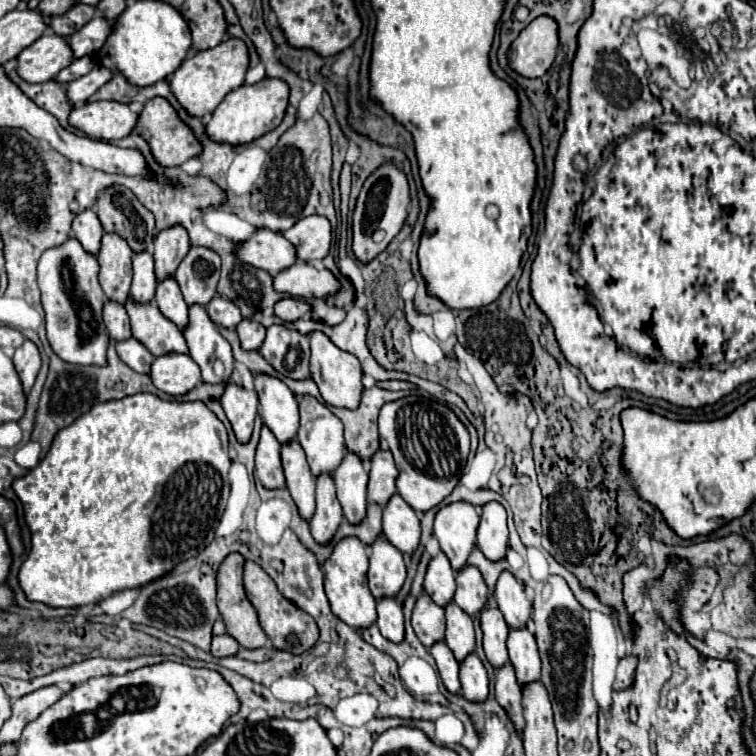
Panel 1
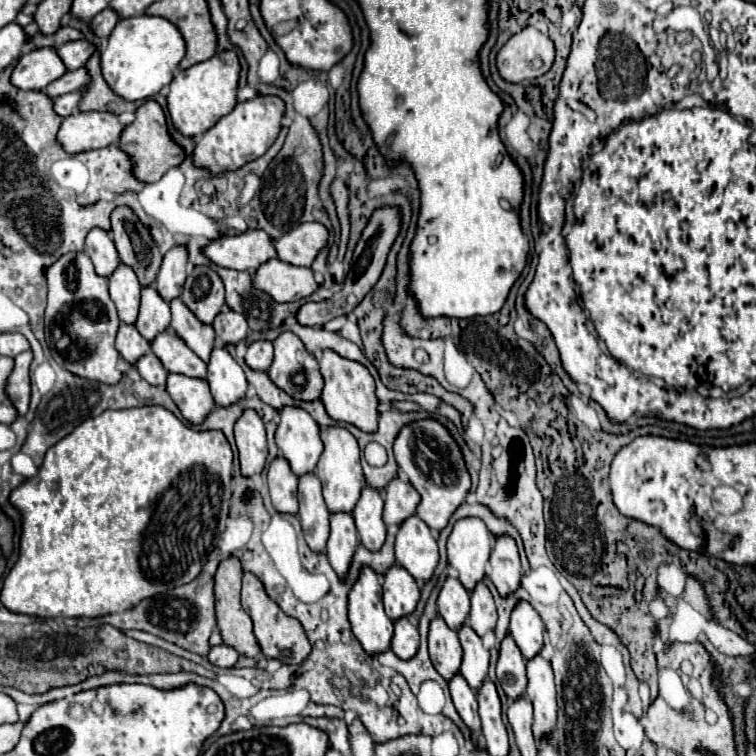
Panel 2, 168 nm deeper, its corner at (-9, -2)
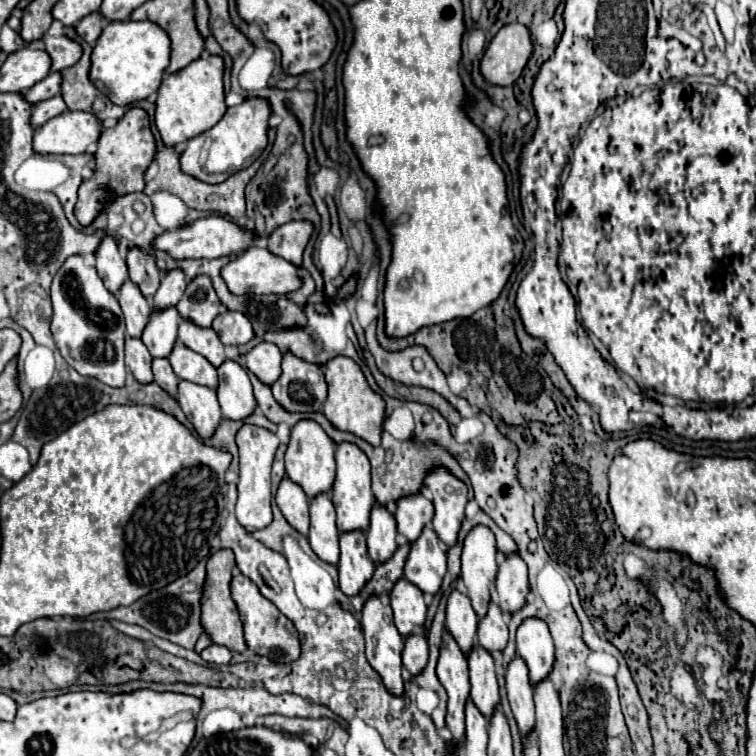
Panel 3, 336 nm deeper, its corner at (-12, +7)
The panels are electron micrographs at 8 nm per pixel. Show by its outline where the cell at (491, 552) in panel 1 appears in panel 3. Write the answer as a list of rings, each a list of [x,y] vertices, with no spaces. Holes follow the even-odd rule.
[[[508,554],[500,564],[496,576],[496,592],[498,606],[504,614],[514,614],[526,604],[528,568],[522,558],[516,558],[516,554]]]

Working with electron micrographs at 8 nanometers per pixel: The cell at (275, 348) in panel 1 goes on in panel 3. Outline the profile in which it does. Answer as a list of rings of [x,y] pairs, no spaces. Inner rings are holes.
[[[284,354],[282,376],[272,384],[272,394],[286,412],[320,412],[326,400],[322,366],[308,364],[292,354]]]

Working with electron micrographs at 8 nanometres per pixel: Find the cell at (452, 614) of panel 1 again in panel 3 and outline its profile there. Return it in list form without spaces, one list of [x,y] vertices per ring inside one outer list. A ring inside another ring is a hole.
[[[476,646],[468,656],[468,664],[470,664],[470,684],[472,684],[470,700],[480,710],[480,714],[490,720],[500,704],[494,660],[486,650],[480,650],[480,646]]]

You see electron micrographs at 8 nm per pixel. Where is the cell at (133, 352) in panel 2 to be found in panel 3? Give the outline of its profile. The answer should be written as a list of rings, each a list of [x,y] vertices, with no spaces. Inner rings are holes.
[[[126,338],[126,366],[140,384],[150,384],[154,380],[150,368],[152,356],[148,354],[144,342],[138,338]]]

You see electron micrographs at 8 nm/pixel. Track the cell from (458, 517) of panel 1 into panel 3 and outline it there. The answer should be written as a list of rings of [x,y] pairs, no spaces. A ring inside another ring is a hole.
[[[476,526],[464,540],[462,580],[478,618],[484,618],[490,604],[490,584],[498,572],[496,540],[486,526]]]

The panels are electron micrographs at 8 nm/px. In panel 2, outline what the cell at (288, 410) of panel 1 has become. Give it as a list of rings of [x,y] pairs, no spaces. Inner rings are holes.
[[[285,405],[279,409],[275,443],[295,475],[315,469],[321,455],[319,425],[305,409],[295,405]]]

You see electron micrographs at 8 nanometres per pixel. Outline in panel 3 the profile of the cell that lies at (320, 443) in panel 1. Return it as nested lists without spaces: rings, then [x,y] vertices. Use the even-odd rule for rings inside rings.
[[[338,444],[336,446],[336,482],[332,488],[332,502],[338,514],[338,530],[340,532],[354,532],[354,530],[366,530],[370,524],[370,510],[374,506],[372,490],[370,490],[370,466],[368,458],[364,458],[364,452],[354,444]]]

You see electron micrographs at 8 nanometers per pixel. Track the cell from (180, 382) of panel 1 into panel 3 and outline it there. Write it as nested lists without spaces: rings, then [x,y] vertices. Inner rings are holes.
[[[182,380],[178,386],[178,404],[186,418],[192,422],[198,436],[204,440],[208,440],[222,422],[216,390],[208,390],[206,386],[196,386]]]

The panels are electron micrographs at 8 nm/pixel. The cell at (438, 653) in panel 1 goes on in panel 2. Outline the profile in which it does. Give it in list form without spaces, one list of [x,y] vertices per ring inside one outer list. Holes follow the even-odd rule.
[[[455,673],[449,679],[449,691],[453,697],[453,705],[457,709],[457,713],[461,715],[461,719],[471,727],[473,731],[473,743],[477,743],[479,733],[481,733],[481,721],[477,715],[477,697],[475,691],[465,683],[465,679],[461,677],[461,673]]]

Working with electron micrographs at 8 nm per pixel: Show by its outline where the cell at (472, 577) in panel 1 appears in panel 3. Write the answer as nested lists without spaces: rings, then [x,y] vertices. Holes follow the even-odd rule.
[[[490,602],[488,614],[480,618],[478,624],[478,646],[486,652],[502,652],[508,644],[508,626],[504,620],[504,614],[500,614],[500,608]]]

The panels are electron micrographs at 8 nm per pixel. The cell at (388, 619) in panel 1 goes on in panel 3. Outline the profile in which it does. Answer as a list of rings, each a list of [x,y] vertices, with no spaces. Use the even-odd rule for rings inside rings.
[[[424,636],[408,638],[408,642],[404,642],[402,660],[404,660],[406,670],[412,676],[418,676],[428,664],[428,642],[426,642],[426,638]]]

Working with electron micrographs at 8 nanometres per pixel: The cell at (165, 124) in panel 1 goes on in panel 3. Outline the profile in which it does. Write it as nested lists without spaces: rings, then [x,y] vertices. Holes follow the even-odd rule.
[[[130,108],[122,120],[110,130],[104,130],[98,138],[98,150],[94,152],[94,176],[84,180],[78,188],[78,202],[74,216],[82,226],[90,226],[94,218],[118,196],[144,190],[144,172],[154,160],[156,144],[148,126],[148,114],[142,108]]]

